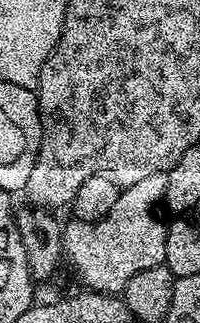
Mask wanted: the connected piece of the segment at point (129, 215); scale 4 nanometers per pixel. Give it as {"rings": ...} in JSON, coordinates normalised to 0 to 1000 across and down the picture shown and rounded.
{"rings":[[[765,536],[685,573],[610,582],[585,635],[480,690],[340,687],[315,706],[315,786],[330,824],[375,836],[420,892],[520,907],[605,907],[645,882],[645,858],[685,858],[725,833],[815,824],[835,690],[775,663],[805,653],[835,548]]]}

